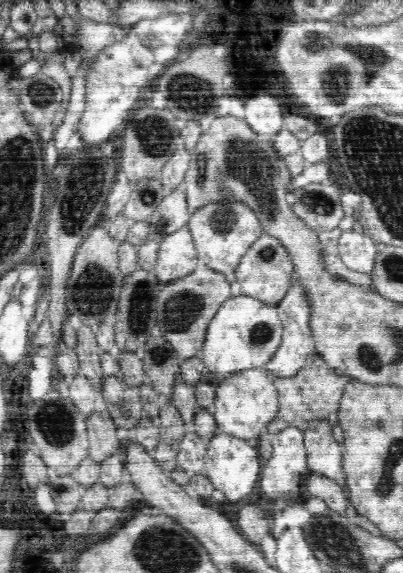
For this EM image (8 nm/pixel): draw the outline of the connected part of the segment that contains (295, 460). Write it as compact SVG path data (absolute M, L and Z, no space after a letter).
M291 425L290 428L285 428L275 435L268 434L267 439L273 446L273 452L271 458L267 460L267 466L262 468L258 485L261 484L261 490L270 500L292 498L294 504L303 503L310 498L306 482L314 475L307 464L304 432Z

